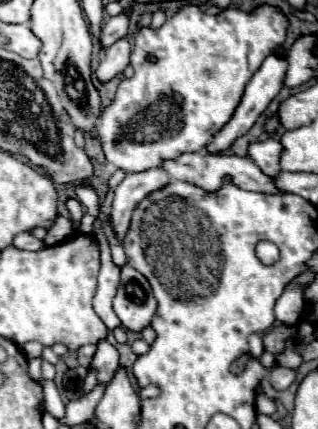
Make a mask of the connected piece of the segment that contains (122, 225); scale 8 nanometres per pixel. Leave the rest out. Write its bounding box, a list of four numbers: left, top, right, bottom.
[112,168,168,240]

